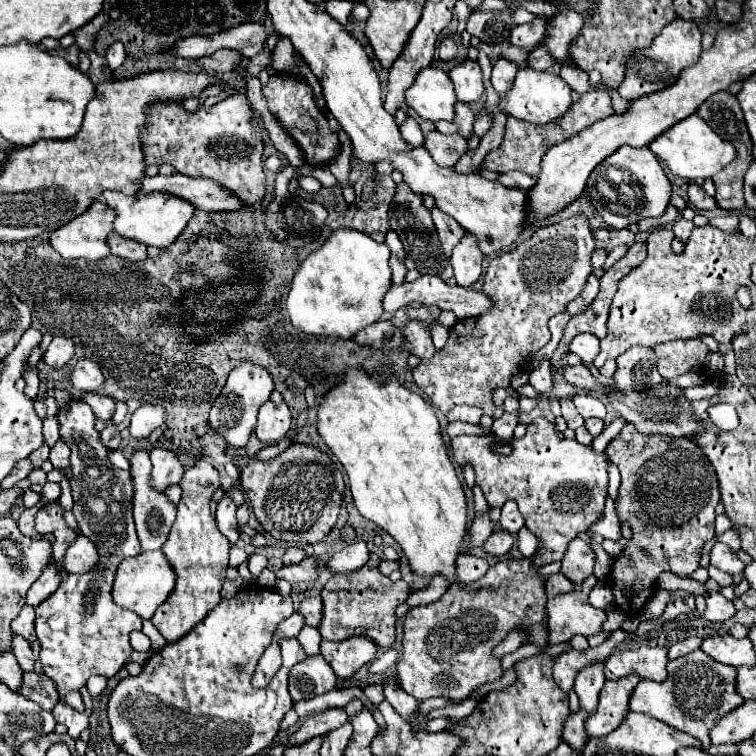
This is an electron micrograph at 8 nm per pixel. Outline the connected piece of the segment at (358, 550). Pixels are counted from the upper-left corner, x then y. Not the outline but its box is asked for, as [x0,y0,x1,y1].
[325,541,369,575]

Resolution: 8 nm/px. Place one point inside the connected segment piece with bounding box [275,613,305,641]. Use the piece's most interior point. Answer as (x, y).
(290, 627)

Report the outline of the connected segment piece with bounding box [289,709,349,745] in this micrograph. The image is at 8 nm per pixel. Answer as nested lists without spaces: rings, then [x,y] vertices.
[[[329,709],[323,713],[315,713],[303,721],[303,725],[297,733],[293,733],[293,737],[289,739],[289,745],[301,745],[317,735],[325,735],[325,733],[345,725],[347,721],[349,721],[349,717],[347,717],[345,709]]]

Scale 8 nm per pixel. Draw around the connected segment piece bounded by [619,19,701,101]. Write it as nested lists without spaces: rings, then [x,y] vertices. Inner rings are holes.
[[[675,19],[673,23],[663,27],[663,31],[659,33],[659,37],[655,37],[649,49],[643,49],[643,53],[635,53],[629,59],[627,77],[619,87],[619,95],[627,101],[637,101],[639,97],[647,97],[665,87],[671,87],[685,67],[691,67],[699,61],[699,55],[701,55],[701,31],[697,23]]]

